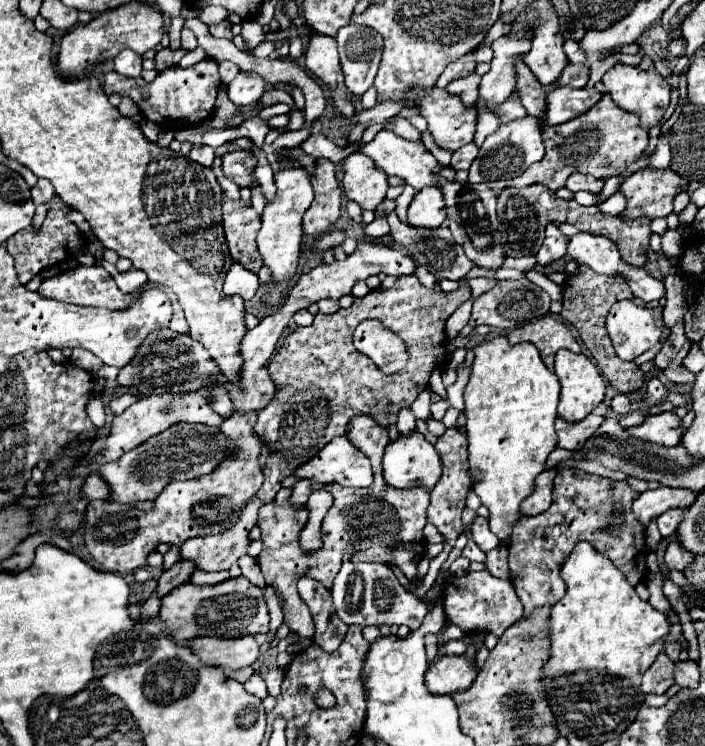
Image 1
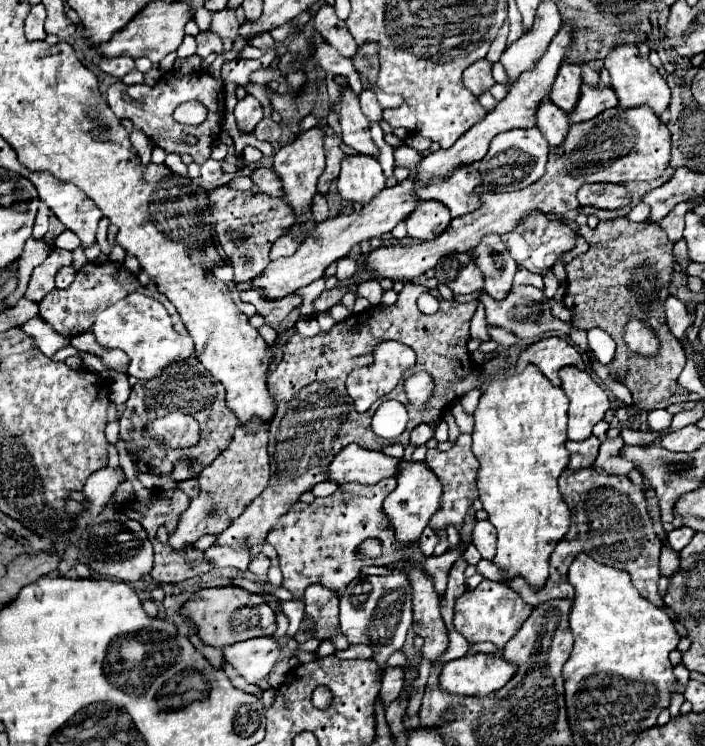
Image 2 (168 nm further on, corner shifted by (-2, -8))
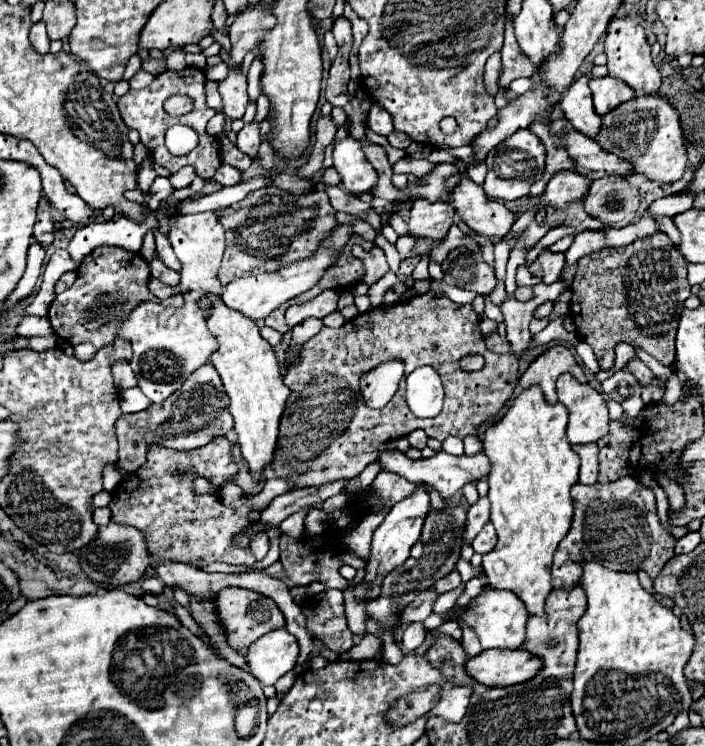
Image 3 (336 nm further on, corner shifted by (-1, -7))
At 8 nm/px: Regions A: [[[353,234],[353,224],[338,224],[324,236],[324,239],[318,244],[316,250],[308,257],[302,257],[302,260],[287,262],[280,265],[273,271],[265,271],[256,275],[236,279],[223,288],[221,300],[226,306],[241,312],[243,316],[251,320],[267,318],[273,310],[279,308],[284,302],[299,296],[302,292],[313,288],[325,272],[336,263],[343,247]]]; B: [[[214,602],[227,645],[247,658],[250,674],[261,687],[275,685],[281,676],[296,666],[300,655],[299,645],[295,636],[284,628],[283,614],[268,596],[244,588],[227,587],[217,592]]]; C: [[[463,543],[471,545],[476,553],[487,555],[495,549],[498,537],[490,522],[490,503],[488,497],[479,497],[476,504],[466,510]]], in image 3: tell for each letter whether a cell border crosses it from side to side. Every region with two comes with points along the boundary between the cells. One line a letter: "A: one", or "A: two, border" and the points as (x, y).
A: one
B: two, border (283, 628), (272, 629), (261, 635), (242, 653)
C: two, border (489, 520), (477, 532), (470, 544)

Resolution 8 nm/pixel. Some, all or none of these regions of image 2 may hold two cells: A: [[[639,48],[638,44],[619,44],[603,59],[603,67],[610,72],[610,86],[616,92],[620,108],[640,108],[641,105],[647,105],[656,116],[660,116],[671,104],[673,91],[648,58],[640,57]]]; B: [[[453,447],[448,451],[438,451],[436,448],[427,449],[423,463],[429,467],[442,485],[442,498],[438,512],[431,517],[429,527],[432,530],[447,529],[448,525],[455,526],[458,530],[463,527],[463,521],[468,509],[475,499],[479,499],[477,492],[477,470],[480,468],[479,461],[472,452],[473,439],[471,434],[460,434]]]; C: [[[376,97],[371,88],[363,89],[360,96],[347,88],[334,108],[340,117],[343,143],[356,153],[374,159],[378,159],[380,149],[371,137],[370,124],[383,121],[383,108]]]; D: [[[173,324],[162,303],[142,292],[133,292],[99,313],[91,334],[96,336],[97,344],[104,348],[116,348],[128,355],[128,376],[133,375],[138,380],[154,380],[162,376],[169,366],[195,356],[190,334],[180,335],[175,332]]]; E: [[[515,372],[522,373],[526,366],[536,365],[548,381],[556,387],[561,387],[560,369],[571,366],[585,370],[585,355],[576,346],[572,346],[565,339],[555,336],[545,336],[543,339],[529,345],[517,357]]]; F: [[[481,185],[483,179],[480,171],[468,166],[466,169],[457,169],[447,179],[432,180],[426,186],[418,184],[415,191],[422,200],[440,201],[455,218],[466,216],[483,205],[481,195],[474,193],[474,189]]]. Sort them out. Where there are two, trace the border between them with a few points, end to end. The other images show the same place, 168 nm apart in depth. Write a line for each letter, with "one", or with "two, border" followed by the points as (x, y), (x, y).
A: one
B: one
C: two, border (359, 96), (359, 107), (371, 123)
D: one
E: one
F: one

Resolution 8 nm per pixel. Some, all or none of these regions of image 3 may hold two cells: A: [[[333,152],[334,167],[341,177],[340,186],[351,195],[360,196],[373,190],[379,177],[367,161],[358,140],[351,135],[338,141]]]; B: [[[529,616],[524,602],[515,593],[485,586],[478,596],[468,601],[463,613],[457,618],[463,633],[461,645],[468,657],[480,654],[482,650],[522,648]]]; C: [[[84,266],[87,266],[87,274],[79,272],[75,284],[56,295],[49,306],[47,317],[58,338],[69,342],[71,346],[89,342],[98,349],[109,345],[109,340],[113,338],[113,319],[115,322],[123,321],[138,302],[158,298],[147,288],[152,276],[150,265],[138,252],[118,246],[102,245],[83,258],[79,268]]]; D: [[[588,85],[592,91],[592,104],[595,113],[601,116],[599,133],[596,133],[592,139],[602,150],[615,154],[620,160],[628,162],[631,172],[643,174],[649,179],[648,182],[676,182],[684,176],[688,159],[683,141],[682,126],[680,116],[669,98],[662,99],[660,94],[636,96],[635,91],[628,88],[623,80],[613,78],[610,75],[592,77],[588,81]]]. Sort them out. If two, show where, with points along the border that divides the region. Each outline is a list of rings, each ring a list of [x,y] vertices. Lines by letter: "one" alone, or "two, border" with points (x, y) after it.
A: one
B: two, border (461, 625), (465, 624), (476, 635), (483, 649)
C: one
D: two, border (635, 96), (622, 101), (601, 116)

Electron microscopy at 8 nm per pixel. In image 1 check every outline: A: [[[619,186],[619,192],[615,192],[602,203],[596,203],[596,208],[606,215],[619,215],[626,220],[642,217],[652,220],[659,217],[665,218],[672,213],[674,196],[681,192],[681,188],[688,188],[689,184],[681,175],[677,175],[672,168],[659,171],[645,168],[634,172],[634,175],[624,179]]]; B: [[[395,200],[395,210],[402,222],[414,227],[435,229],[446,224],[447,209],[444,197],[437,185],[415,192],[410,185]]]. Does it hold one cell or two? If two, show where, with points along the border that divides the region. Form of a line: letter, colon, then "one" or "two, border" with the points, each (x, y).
A: two, border (619, 191), (625, 198), (625, 205), (619, 214)
B: two, border (416, 192), (408, 205), (406, 212), (407, 221)

